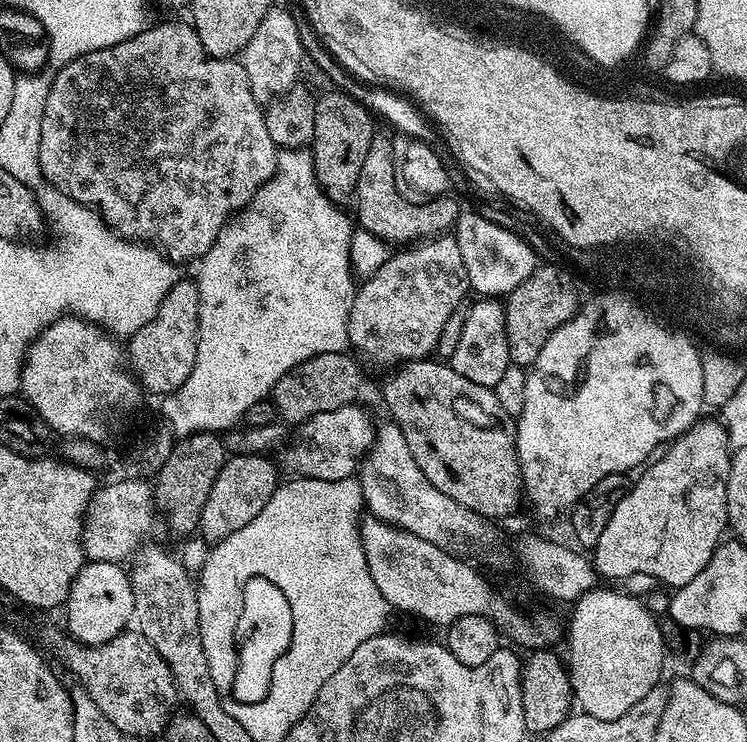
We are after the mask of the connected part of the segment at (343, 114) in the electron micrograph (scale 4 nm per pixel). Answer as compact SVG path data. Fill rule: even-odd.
M341 90L327 92L316 96L314 106L314 138L310 151L316 180L330 199L351 201L356 194L362 162L366 162L366 153L370 150L370 142L378 135L378 128L372 125L373 114L354 97Z

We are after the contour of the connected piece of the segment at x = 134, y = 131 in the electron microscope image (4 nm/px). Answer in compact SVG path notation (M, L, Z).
M168 20L165 24L156 24L143 28L134 38L126 38L122 42L118 42L114 46L106 46L102 50L94 50L90 54L82 54L76 60L70 61L64 68L55 69L52 85L50 86L50 94L46 94L46 106L42 110L42 138L38 146L38 158L40 159L40 173L44 175L45 180L54 187L61 189L70 199L76 200L79 204L85 204L87 208L95 208L99 211L100 217L106 221L112 231L123 236L125 240L136 242L147 242L160 249L167 259L173 262L179 260L199 261L200 257L206 254L206 250L210 250L210 246L214 246L214 238L218 238L218 234L224 229L225 224L240 211L246 207L251 200L253 194L268 181L276 172L276 153L278 149L274 138L270 138L270 134L266 131L266 122L264 121L264 108L254 98L254 94L250 90L250 82L246 78L246 70L243 63L236 58L225 58L222 56L211 56L209 52L202 46L202 42L196 36L196 30L191 23L180 20Z

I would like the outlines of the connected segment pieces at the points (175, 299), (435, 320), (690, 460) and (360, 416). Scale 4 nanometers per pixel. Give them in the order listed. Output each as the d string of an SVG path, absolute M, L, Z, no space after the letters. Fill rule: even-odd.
M177 279L171 290L162 298L162 302L156 305L156 316L146 322L146 326L135 329L126 340L126 364L133 376L140 381L140 387L145 393L160 392L167 394L178 390L186 378L190 378L190 370L194 370L194 358L196 357L196 339L198 338L198 290L191 279Z
M441 234L415 246L393 251L392 257L361 284L364 285L355 289L350 306L348 342L353 349L357 348L355 351L365 361L373 360L376 364L395 365L397 362L431 357L438 346L438 338L442 338L442 329L446 327L450 314L465 303L464 295L470 292L466 266L456 245L456 237L452 234Z
M716 418L697 420L664 448L662 458L650 465L641 479L632 482L622 502L614 506L614 514L610 514L610 522L606 522L606 530L602 530L602 538L598 538L590 556L597 573L608 580L624 580L632 575L653 576L669 584L672 590L686 586L694 574L702 574L728 528L726 482L730 478L731 465L727 427Z
M359 403L338 406L326 414L314 414L295 429L284 460L297 477L313 476L319 480L350 480L357 475L365 454L372 449L377 425L372 424L368 412Z

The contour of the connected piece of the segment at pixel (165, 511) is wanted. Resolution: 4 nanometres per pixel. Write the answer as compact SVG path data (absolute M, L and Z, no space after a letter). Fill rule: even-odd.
M215 432L181 436L173 443L172 453L155 473L154 495L162 509L162 520L174 535L188 536L199 529L202 506L206 506L206 498L210 498L210 486L214 486L214 478L218 478L225 459L224 441Z

